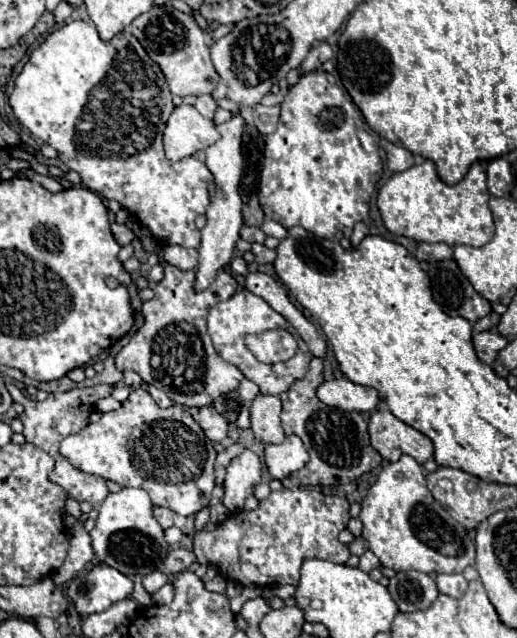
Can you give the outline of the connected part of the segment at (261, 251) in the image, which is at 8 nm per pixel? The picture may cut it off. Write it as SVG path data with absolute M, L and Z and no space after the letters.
M255 243L253 245L253 249L251 249L251 253L255 255L255 263L273 263L275 261L275 251L273 249L267 249L265 245L261 245L261 243Z

